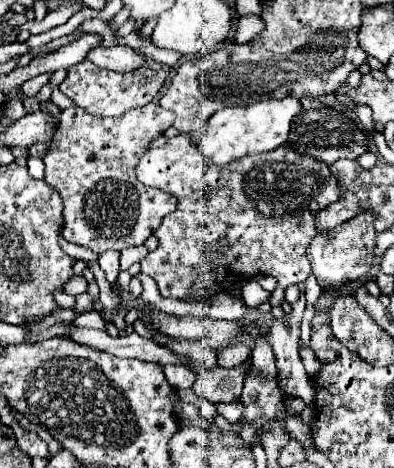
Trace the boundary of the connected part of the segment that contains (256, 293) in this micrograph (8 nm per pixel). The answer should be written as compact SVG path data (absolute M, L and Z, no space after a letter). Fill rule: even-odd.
M255 279L244 281L241 289L245 304L251 308L269 301L271 296L271 292L264 290Z

